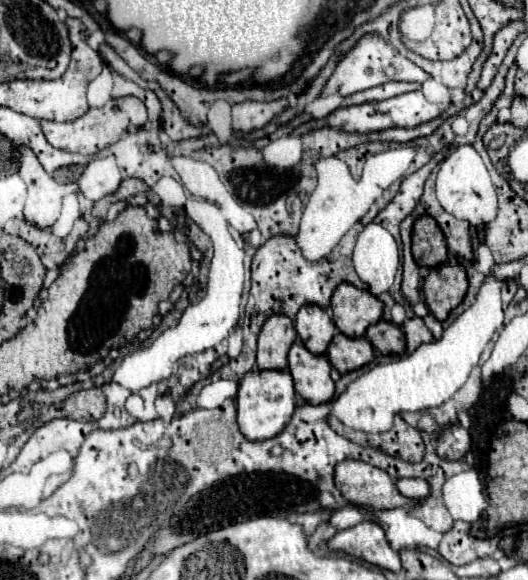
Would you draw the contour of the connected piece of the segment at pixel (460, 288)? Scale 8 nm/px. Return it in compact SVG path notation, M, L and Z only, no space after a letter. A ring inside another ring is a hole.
M461 264L457 266L439 266L429 272L423 284L423 294L431 314L443 322L449 312L457 308L467 292L467 274Z

